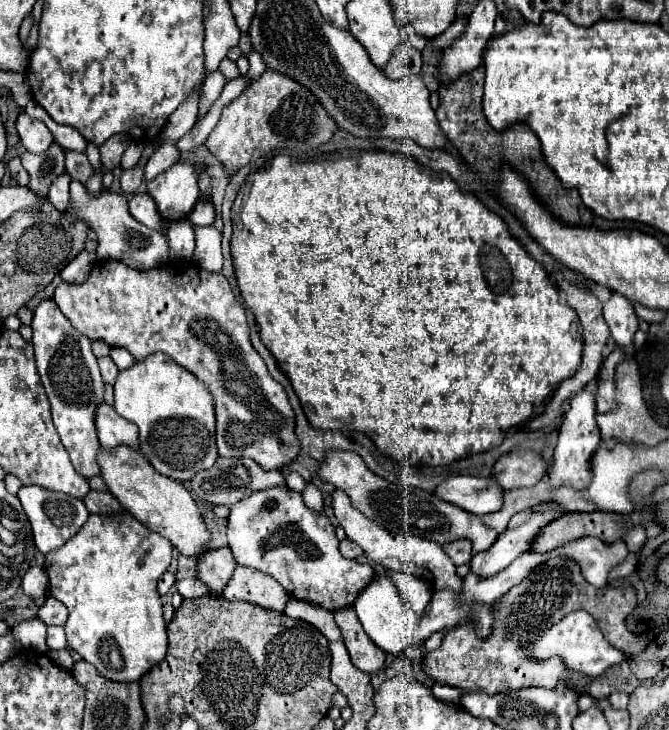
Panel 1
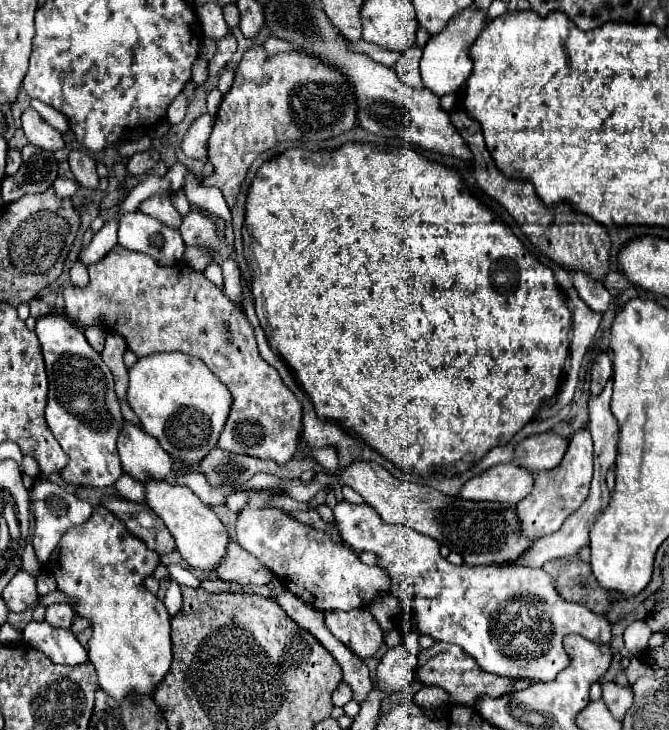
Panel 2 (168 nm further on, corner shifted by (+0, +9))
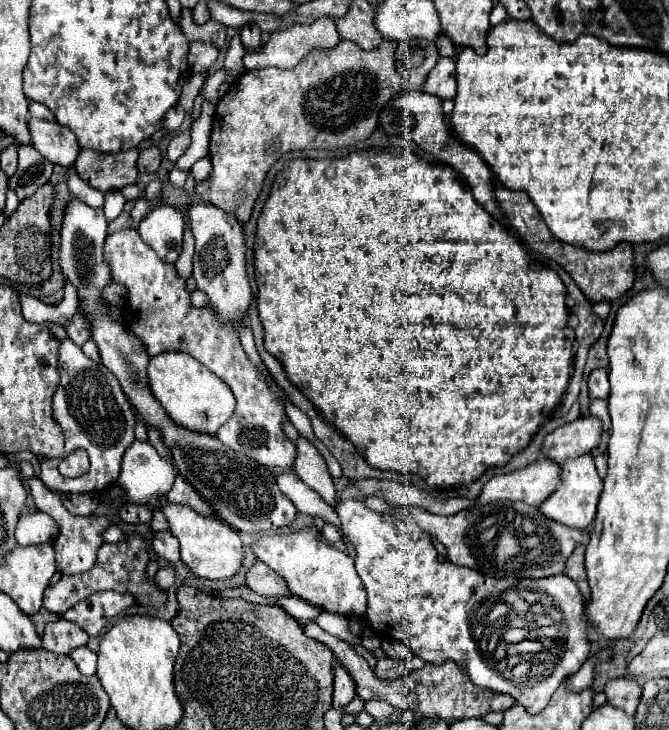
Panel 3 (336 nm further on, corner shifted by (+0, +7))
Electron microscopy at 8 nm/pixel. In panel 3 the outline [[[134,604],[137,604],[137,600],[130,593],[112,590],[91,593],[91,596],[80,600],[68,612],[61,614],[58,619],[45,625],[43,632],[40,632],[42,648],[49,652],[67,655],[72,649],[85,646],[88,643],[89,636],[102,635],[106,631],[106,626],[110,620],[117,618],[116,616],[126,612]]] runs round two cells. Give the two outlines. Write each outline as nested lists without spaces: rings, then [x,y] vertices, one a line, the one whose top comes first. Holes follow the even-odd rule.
[[[99,591],[80,600],[68,612],[61,614],[61,617],[78,624],[90,637],[96,637],[106,631],[110,620],[117,618],[116,616],[126,612],[134,604],[137,604],[137,600],[130,593]]]
[[[61,616],[53,622],[48,622],[40,635],[42,648],[66,655],[78,646],[85,646],[89,640],[89,634],[85,630]]]

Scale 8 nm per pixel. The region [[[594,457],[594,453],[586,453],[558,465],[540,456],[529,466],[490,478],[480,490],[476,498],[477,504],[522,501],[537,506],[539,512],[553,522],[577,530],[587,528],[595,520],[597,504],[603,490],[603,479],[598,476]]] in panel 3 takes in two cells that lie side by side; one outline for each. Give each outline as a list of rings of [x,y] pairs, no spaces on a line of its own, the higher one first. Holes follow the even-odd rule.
[[[586,453],[561,464],[557,487],[538,507],[539,512],[546,516],[546,519],[577,530],[587,528],[587,525],[593,523],[603,490],[603,479],[598,476],[594,457],[594,453]]]
[[[540,456],[529,466],[490,478],[480,490],[477,504],[522,501],[539,507],[554,492],[560,473],[561,465]]]

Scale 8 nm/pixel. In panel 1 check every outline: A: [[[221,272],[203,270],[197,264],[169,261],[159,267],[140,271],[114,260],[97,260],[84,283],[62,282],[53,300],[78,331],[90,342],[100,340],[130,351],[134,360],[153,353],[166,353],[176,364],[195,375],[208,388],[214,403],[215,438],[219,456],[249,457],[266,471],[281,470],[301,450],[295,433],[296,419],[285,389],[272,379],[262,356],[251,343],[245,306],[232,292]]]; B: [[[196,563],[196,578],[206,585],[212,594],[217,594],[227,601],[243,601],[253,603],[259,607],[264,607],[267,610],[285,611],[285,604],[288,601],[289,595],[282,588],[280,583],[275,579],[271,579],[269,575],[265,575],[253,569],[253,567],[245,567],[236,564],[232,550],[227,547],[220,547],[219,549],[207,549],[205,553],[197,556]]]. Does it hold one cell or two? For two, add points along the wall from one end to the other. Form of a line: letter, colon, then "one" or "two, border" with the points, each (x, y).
A: one
B: two, border (236, 564), (231, 576), (223, 587), (221, 595)

